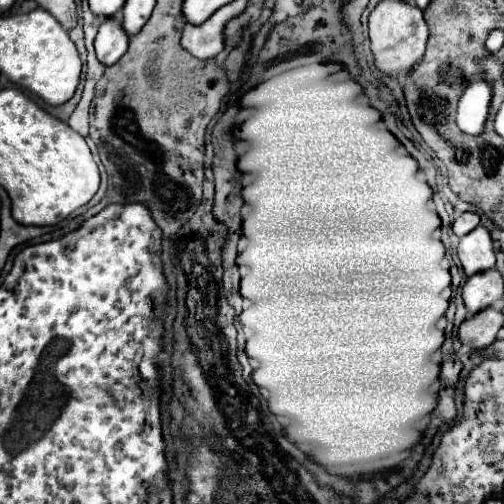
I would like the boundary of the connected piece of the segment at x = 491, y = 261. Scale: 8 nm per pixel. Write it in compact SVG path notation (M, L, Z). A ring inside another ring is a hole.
M479 225L465 237L461 237L457 257L461 261L461 267L467 277L493 269L495 267L495 251L493 251L493 239L491 233Z

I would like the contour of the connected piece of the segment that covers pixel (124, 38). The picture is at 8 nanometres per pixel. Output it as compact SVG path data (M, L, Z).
M113 15L113 17L103 19L99 33L95 37L97 59L105 65L113 65L127 51L127 45L129 45L129 35L123 29L121 15Z

